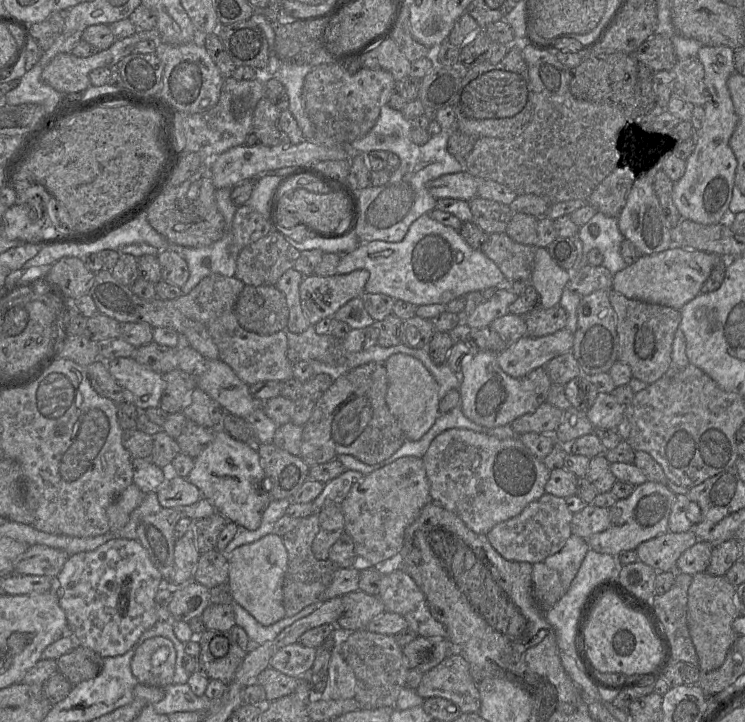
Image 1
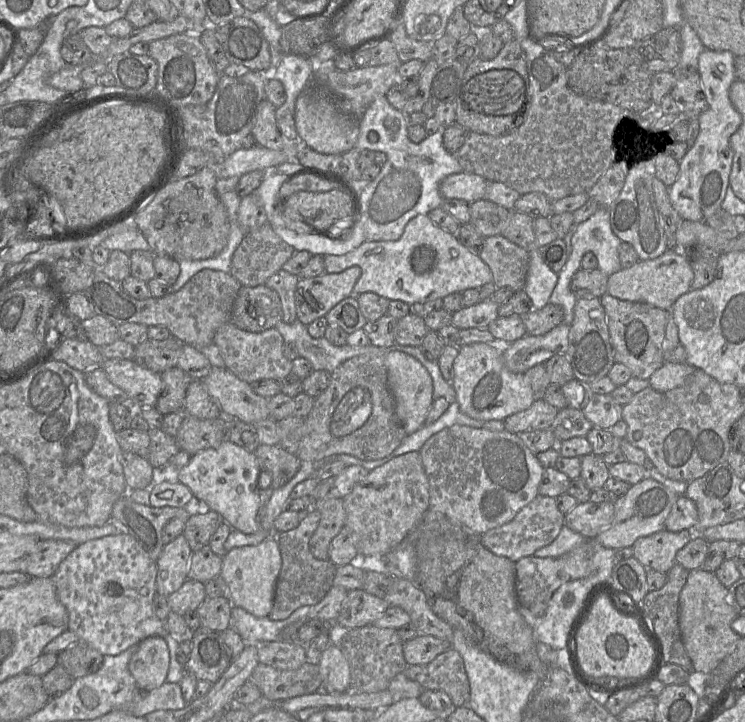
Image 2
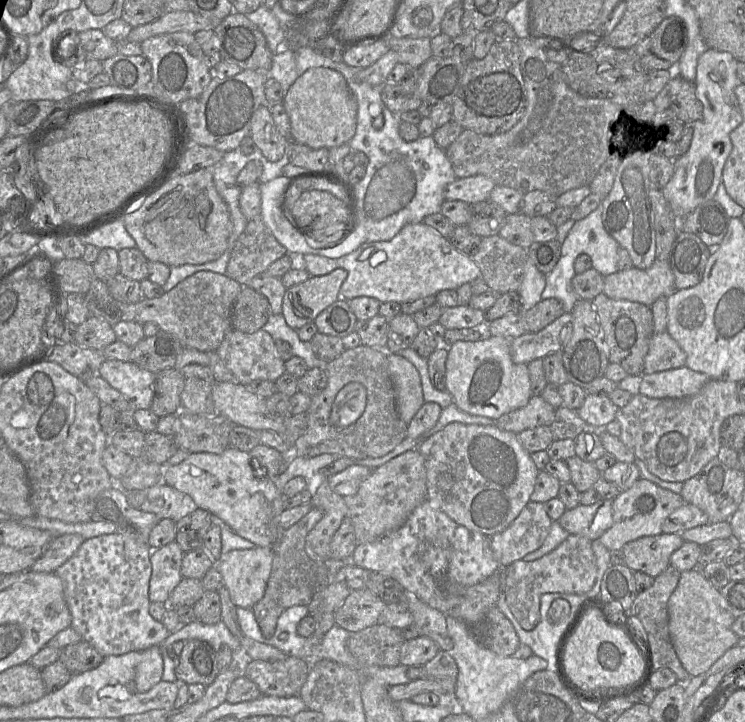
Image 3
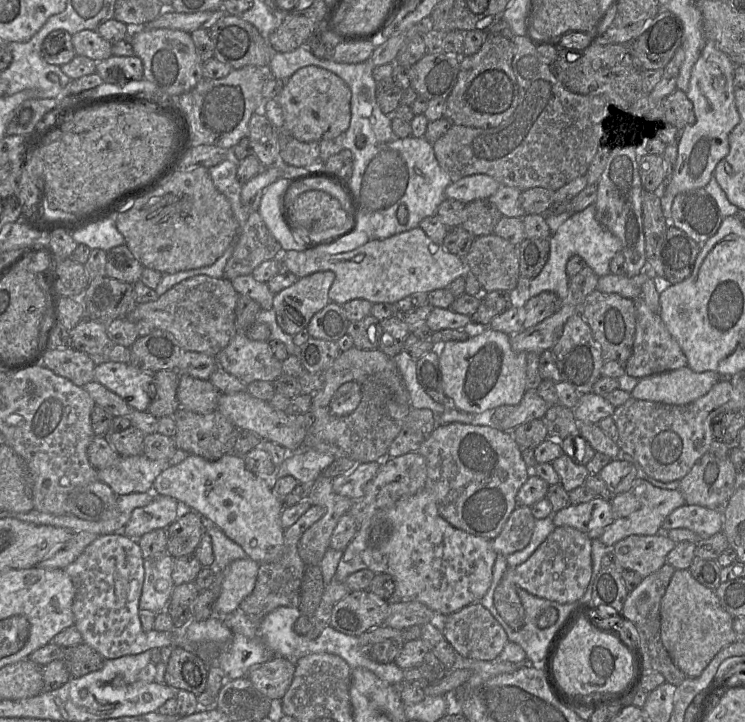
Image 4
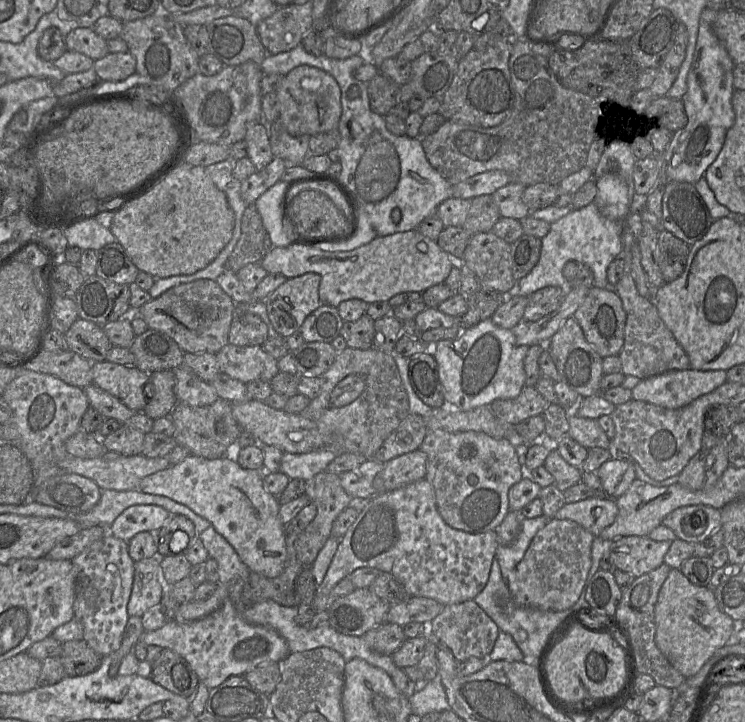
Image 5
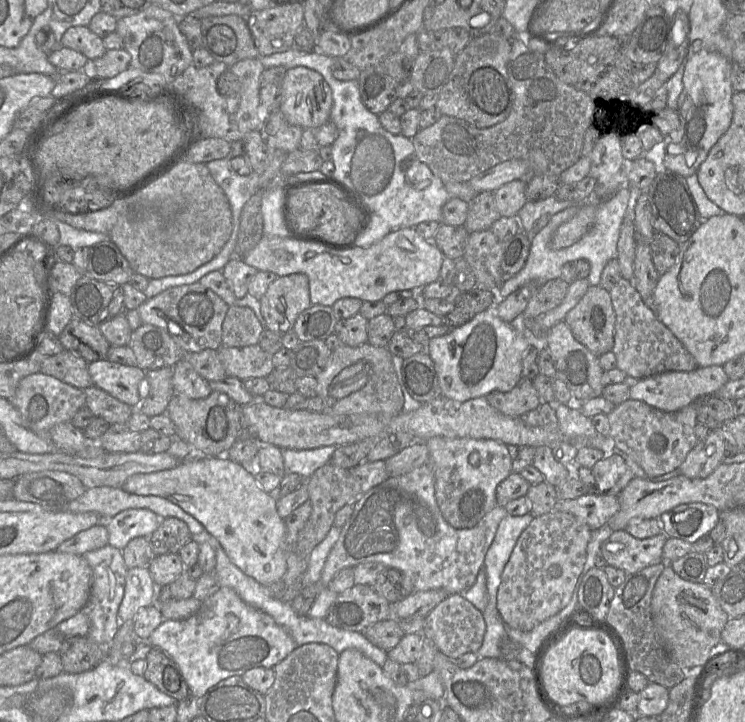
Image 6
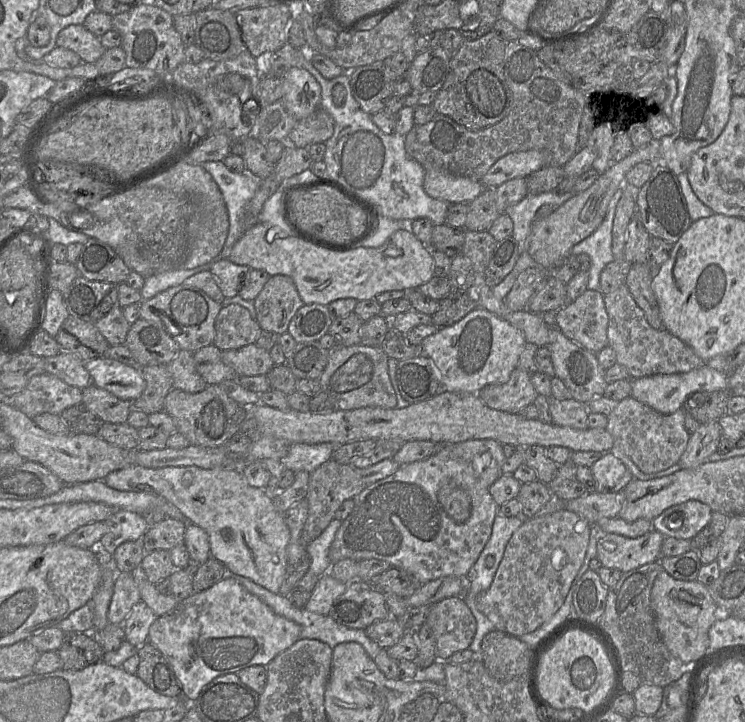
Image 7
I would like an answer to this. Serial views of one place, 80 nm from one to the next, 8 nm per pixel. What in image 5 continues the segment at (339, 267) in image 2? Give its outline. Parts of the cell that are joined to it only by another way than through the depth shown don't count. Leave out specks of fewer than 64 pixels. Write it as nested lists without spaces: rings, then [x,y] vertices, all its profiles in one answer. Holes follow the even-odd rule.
[[[418,229],[377,236],[350,251],[330,252],[296,243],[272,247],[260,262],[268,274],[281,274],[287,279],[306,273],[320,275],[320,302],[332,307],[349,299],[360,299],[371,304],[388,302],[403,292],[423,292],[431,286],[444,283],[455,263],[436,241],[427,238]]]

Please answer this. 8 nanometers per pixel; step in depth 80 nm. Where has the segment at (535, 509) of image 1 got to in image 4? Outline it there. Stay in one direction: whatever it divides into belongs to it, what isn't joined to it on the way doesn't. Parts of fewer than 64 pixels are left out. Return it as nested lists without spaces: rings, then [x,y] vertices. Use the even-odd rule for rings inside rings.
[[[516,507],[501,533],[492,540],[497,555],[504,557],[524,549],[531,541],[536,519],[531,507]]]

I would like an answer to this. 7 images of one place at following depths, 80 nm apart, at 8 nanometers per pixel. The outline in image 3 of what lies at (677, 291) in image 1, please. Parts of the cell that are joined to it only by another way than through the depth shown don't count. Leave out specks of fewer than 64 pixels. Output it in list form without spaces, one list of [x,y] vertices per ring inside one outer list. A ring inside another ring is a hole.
[[[655,260],[648,269],[632,267],[604,277],[603,293],[613,300],[627,300],[651,307],[659,298],[666,298],[675,290],[674,274],[668,260]]]

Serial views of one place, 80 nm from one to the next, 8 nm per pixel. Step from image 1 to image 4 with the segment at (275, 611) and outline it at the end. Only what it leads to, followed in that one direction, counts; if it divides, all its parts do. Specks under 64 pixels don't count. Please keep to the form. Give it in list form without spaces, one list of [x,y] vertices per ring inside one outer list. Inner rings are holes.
[[[248,557],[229,564],[223,572],[221,592],[214,603],[214,615],[224,617],[240,608],[241,602],[253,591],[260,564]]]

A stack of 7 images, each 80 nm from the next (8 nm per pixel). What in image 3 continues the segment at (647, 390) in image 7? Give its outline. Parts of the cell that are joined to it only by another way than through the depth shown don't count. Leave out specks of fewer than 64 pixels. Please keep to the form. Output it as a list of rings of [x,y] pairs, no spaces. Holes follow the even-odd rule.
[[[687,366],[642,375],[639,393],[649,398],[686,398],[697,394],[710,380]]]

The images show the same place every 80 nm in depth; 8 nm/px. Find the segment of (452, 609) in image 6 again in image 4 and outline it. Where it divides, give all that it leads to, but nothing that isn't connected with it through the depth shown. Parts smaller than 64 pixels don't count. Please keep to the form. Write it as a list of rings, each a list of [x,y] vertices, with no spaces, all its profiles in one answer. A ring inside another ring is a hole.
[[[480,603],[439,618],[442,633],[456,653],[465,658],[490,661],[495,659],[509,641],[507,634],[493,615]]]

